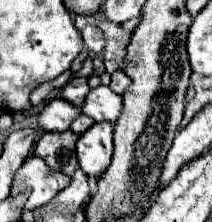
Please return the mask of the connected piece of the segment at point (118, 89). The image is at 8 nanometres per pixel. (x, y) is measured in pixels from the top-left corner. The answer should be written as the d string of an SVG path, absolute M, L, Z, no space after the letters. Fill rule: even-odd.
M119 70L119 72L115 72L113 76L111 76L111 90L115 92L115 94L123 94L125 90L127 90L127 86L131 86L131 78L123 72L123 70Z

